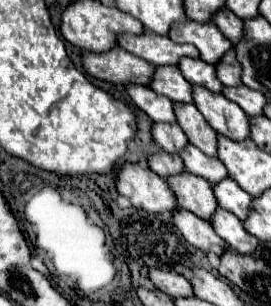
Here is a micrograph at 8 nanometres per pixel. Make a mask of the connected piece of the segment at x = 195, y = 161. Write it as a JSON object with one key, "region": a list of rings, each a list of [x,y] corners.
{"region":[[[187,145],[181,151],[181,159],[185,163],[185,169],[197,177],[203,177],[205,181],[209,181],[211,185],[217,185],[219,179],[229,177],[227,167],[217,159],[217,157],[207,157],[205,153],[201,153],[197,147]]]}

